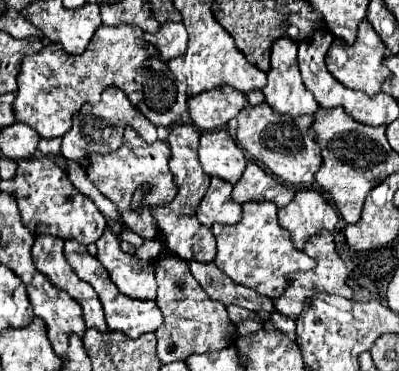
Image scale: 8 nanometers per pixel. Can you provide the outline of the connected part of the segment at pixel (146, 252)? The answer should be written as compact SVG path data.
M157 239L146 240L143 245L136 249L135 256L138 259L150 262L158 257L163 247L164 247L163 243Z

